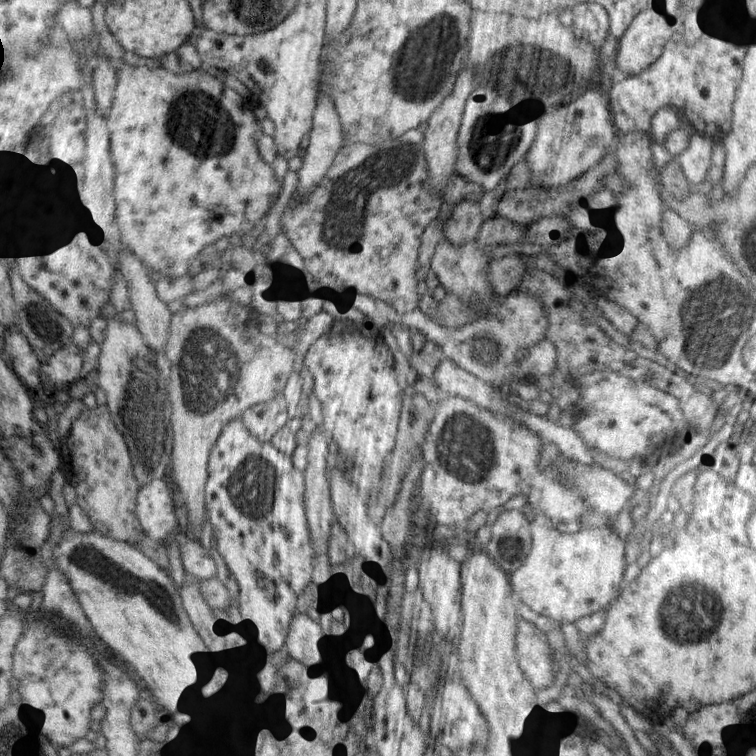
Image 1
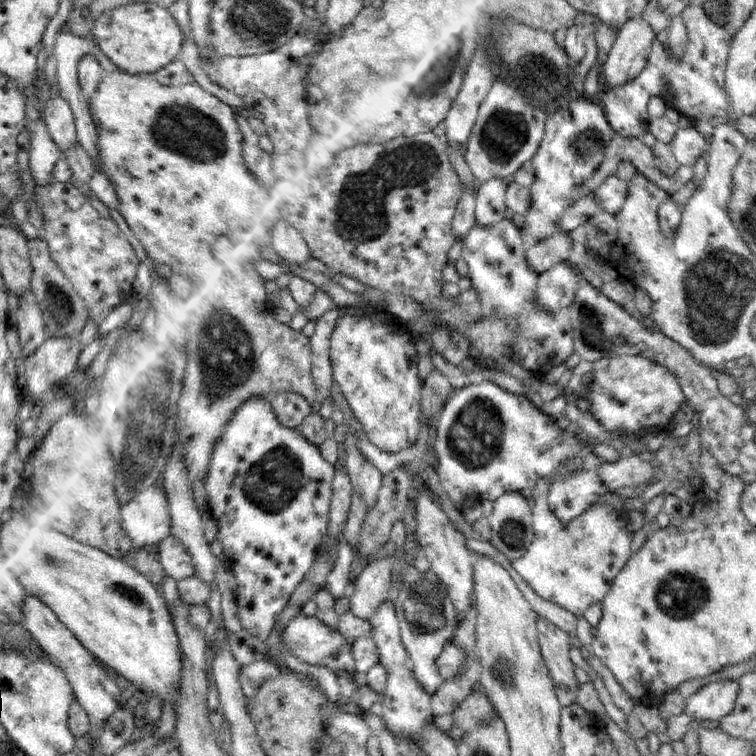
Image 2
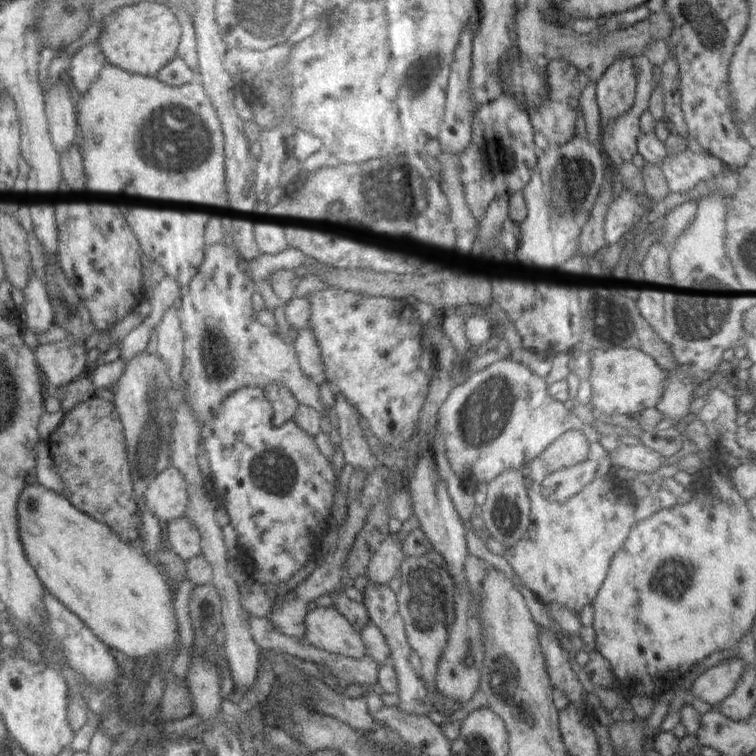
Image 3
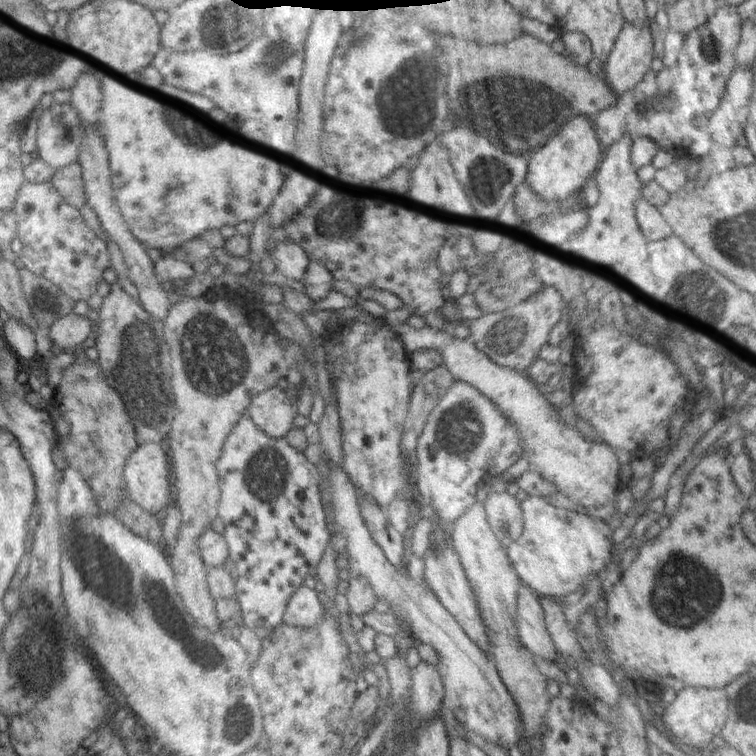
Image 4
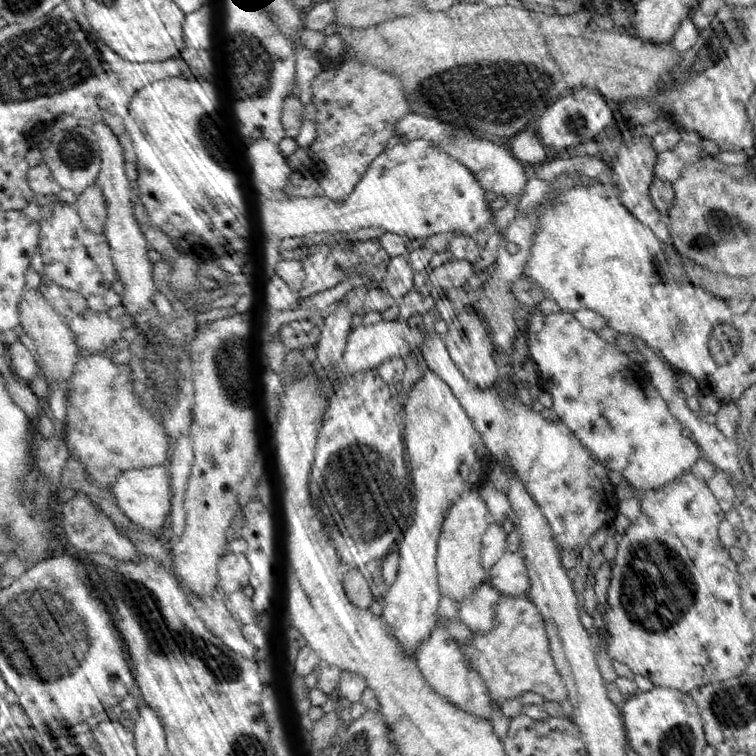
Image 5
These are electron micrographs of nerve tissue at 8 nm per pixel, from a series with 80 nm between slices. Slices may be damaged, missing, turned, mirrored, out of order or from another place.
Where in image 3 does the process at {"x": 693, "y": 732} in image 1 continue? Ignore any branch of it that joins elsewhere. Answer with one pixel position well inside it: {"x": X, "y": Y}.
{"x": 715, "y": 685}

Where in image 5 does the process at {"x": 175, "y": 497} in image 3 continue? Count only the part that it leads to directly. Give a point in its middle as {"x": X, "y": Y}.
{"x": 144, "y": 495}

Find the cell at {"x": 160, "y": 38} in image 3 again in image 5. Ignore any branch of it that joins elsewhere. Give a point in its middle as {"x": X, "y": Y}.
{"x": 131, "y": 16}

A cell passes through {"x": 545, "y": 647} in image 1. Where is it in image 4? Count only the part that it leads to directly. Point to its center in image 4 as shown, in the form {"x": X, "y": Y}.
{"x": 535, "y": 637}

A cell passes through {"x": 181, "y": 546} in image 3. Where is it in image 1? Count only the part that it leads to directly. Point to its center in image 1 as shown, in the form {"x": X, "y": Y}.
{"x": 196, "y": 561}

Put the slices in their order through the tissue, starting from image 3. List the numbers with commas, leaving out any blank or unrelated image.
3, 2, 1, 4, 5

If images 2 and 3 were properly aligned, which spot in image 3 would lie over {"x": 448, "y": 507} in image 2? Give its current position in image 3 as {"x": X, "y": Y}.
{"x": 446, "y": 495}

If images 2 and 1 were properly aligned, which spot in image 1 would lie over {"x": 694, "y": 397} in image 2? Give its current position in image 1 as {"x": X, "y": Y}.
{"x": 692, "y": 418}

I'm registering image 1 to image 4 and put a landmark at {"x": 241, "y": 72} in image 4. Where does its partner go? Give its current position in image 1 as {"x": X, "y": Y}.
{"x": 264, "y": 49}

